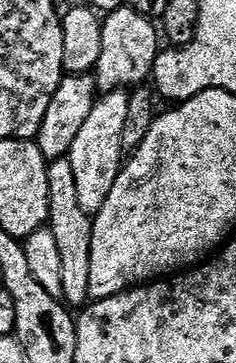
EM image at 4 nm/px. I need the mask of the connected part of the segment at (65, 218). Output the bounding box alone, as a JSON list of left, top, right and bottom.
[47,157,93,308]

